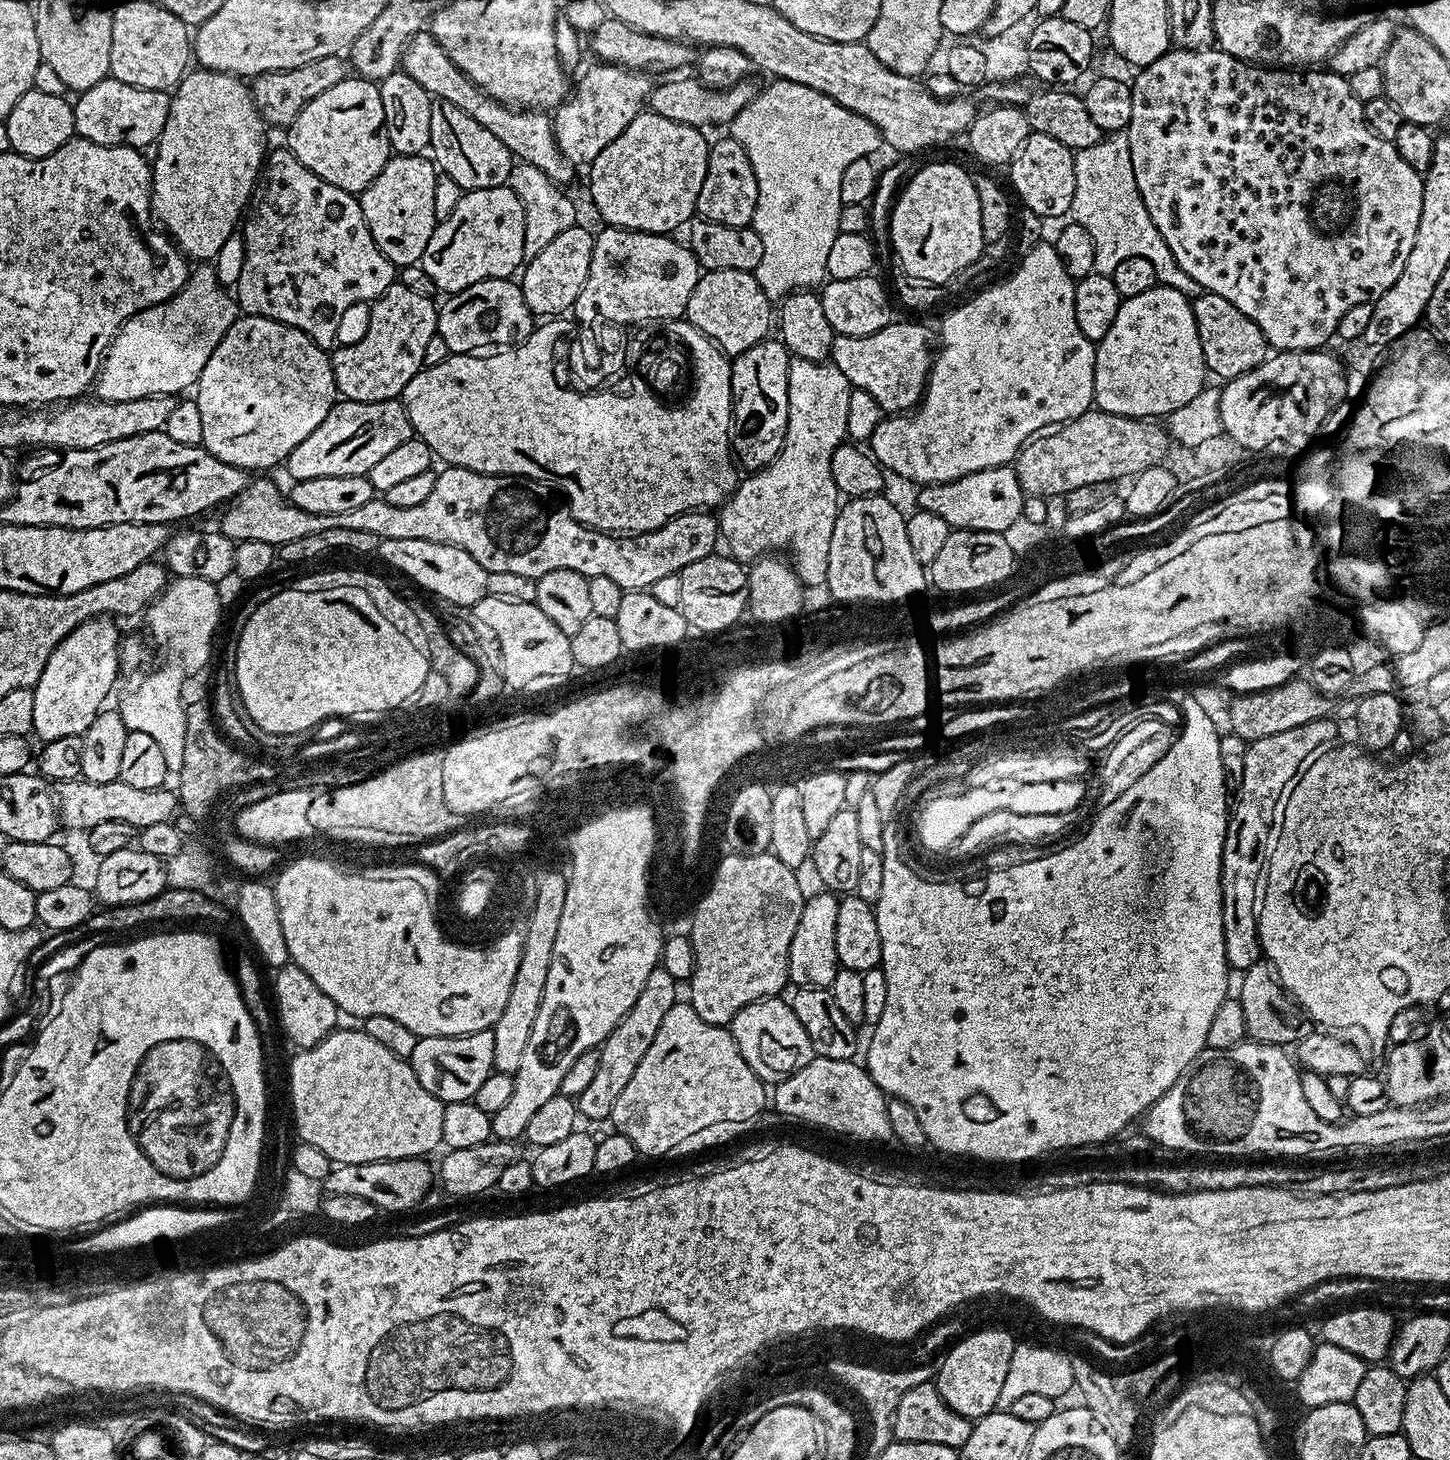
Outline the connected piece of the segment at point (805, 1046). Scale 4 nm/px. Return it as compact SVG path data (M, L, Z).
M787 999L756 1000L733 1018L730 1031L750 1070L765 1082L782 1081L814 1059L810 1038L806 1038L806 1030L802 1030L802 1022L798 1022Z

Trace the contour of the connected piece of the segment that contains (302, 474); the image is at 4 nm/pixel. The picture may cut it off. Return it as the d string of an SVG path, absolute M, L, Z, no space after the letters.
M341 399L332 405L330 414L322 418L318 430L310 434L289 454L286 469L293 481L306 478L328 478L330 474L367 476L381 458L394 446L413 439L412 423L399 399L382 402L354 402Z

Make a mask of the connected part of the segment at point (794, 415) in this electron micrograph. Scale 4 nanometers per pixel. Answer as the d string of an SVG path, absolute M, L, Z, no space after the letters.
M795 358L789 359L788 362L788 429L786 430L786 438L782 450L776 456L776 460L772 464L767 464L758 472L753 472L747 478L741 479L738 487L723 501L722 507L718 512L718 532L728 543L727 551L735 556L741 562L752 562L757 558L763 557L765 554L771 553L772 548L789 548L792 551L792 560L790 559L791 567L794 569L797 576L800 578L800 583L805 586L811 584L823 585L828 579L828 555L830 554L830 534L834 534L834 522L838 511L838 493L834 486L834 478L830 474L830 458L836 447L842 443L847 437L846 430L846 413L850 410L850 394L853 387L848 383L845 374L842 374L840 369L836 368L831 362L821 362L819 360L798 360Z

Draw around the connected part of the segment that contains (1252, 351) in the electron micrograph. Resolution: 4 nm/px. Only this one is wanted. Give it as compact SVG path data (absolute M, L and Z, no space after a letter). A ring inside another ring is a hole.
M1204 292L1192 300L1192 313L1196 319L1198 342L1202 346L1204 367L1209 373L1221 376L1227 382L1254 370L1270 355L1270 345L1258 326L1238 306L1230 306L1226 298L1213 292Z

